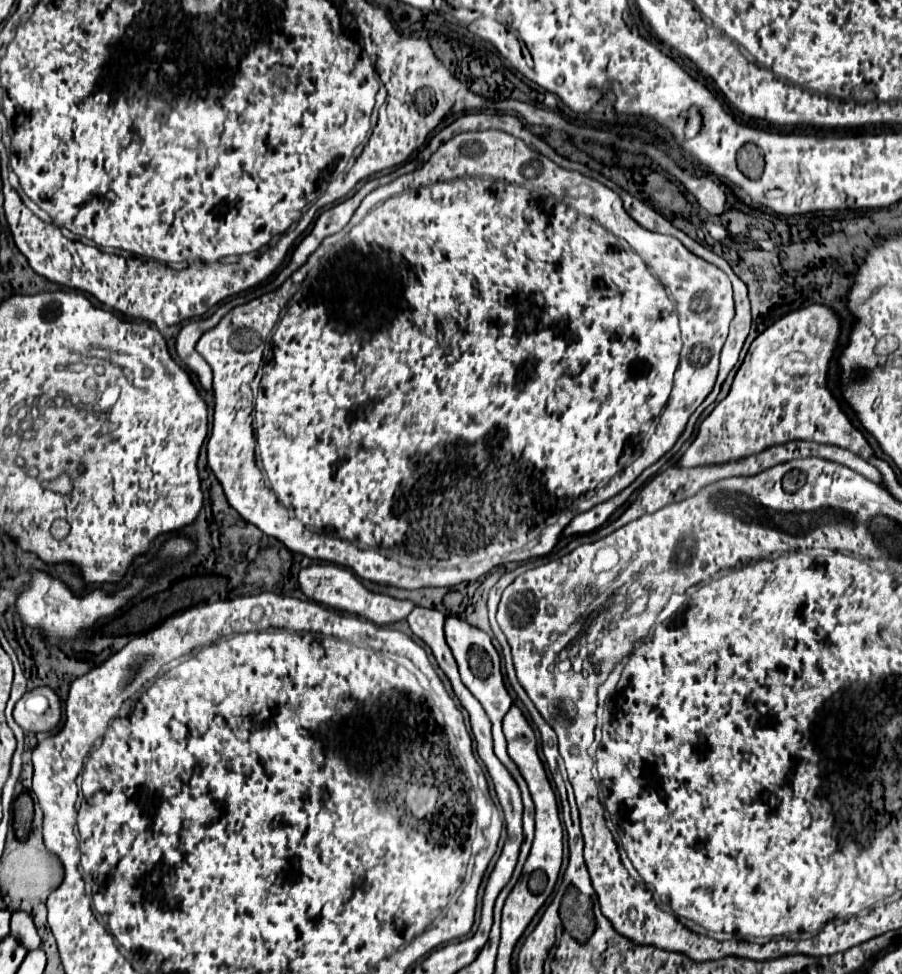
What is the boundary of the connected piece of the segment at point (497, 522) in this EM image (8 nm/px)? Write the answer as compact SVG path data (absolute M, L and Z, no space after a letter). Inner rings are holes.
M485 130L485 132L461 132L461 134L457 134L457 136L453 136L453 138L449 138L449 140L447 140L447 142L443 142L443 144L441 144L441 148L439 148L439 150L437 150L437 152L441 152L441 154L433 154L433 156L431 156L431 158L429 158L429 162L425 162L425 164L423 164L423 166L421 166L421 168L417 168L417 170L413 170L413 172L409 172L409 174L403 174L403 176L399 176L399 178L395 178L395 180L393 180L393 182L389 182L389 184L385 184L385 186L379 186L379 188L375 188L375 190L373 190L373 192L371 192L371 194L369 194L369 196L367 196L367 198L365 198L365 200L363 200L363 206L365 206L365 208L363 208L363 210L361 210L361 206L359 206L359 208L357 208L357 210L355 210L355 214L353 214L353 218L351 218L351 220L349 220L349 224L347 224L347 226L345 226L345 228L343 228L343 230L341 230L341 232L337 232L337 234L333 234L333 236L329 236L329 238L325 238L325 240L323 240L323 244L321 244L321 248L319 248L319 250L321 250L321 252L323 252L323 254L321 254L321 262L319 262L319 264L317 264L317 266L315 266L315 268L313 268L313 270L311 270L311 272L309 272L309 264L305 264L305 266L301 266L301 268L299 268L299 270L297 270L297 272L295 272L295 274L293 274L293 276L291 276L291 278L287 278L287 280L285 280L285 284L283 284L283 286L279 286L279 288L277 288L277 290L273 290L273 292L267 292L267 294L263 294L263 296L261 296L261 298L257 298L257 300L251 300L251 302L247 302L247 304L241 304L241 306L235 306L235 308L233 308L233 310L231 310L231 312L229 312L229 314L225 314L225 316L223 316L223 318L221 318L221 322L219 322L219 324L217 324L217 326L215 326L215 328L211 328L211 330L207 330L207 332L205 332L205 334L203 334L203 336L201 336L201 338L199 338L199 342L197 342L197 352L199 352L199 354L201 354L201 356L203 356L203 358L205 358L205 360L207 360L207 364L209 364L209 366L211 366L211 370L213 370L213 392L215 392L215 416L213 416L213 418L215 418L215 422L213 422L213 434L211 434L211 438L209 438L209 444L207 444L207 454L209 454L209 466L211 466L211 470L213 470L213 474L215 474L215 476L217 476L217 480L219 480L219 482L221 482L221 486L223 486L223 490L225 490L225 496L227 496L227 500L229 500L229 504L231 504L231 506L233 506L233 508L235 508L235 510L237 510L237 512L239 512L239 514L241 514L241 516L243 516L243 518L245 518L245 520L247 520L247 522L251 522L251 524L255 524L255 526L257 526L257 528L259 528L259 530L261 530L261 532L267 532L267 534L269 534L269 536L273 536L273 538L277 538L277 540L281 540L281 542L283 542L283 544L285 544L285 546L287 546L287 548L289 548L289 550L293 550L293 552L299 552L299 554L303 554L303 556L307 556L307 558L315 558L315 560L325 560L325 562L333 562L333 564L339 564L339 566L343 566L343 568L349 568L349 570L351 570L351 572L355 572L355 574L357 574L357 576L359 576L359 578L365 578L365 580L371 580L371 582L379 582L379 584L389 584L389 586L397 586L397 588L407 588L407 590L415 590L415 588L425 588L425 586L445 586L445 588L453 588L453 586L457 586L457 584L461 584L461 582L471 582L471 580L479 580L479 578L481 578L481 576L485 576L485 574L487 574L487 572L489 572L489 570L491 570L491 568L495 568L495 566L501 566L501 564L507 564L507 562L513 562L513 560L515 560L515 562L525 562L525 560L529 560L529 558L539 558L539 556L545 556L545 554L547 554L547 552L549 552L549 550L551 550L551 548L553 548L553 546L555 546L555 542L557 542L557 538L559 538L559 534L561 534L561 530L563 530L563 528L565 528L565 526L553 526L553 524L557 524L557 520L559 520L559 518L563 518L563 516L565 516L565 514L567 514L567 510L573 510L573 504L575 504L575 502L577 502L577 500L583 500L583 498L591 498L591 496L593 496L593 494L595 494L595 490L597 490L597 488L601 488L601 486L605 486L605 484L607 484L607 482L609 482L609 480L611 480L611 478L613 478L613 476L615 476L615 474L617 474L617 475L616 475L616 476L615 476L615 479L612 479L612 480L611 480L611 481L610 481L610 482L609 482L609 484L608 484L608 485L607 485L607 486L606 486L606 488L605 488L605 500L608 500L608 499L609 499L609 498L612 498L612 497L613 497L613 496L615 496L615 495L617 495L617 492L619 492L619 490L623 490L623 488L627 488L627 486L629 486L629 484L631 484L631 482L633 482L633 480L635 480L635 478L637 478L637 476L639 476L639 474L641 474L641 472L643 472L643 470L645 470L645 468L647 468L647 466L651 466L651 464L655 464L655 462L657 462L657 460L659 460L659 458L661 458L661 456L663 456L663 454L665 454L665 452L669 452L669 450L671 450L671 448L673 448L673 444L675 444L675 442L677 442L677 438L679 438L679 436L681 436L681 432L683 432L683 430L685 430L685 424L687 424L687 420L689 420L689 416L691 416L691 414L693 414L693 412L695 412L695 408L697 408L697 406L699 406L699 404L701 404L701 402L703 402L703 400L705 400L705 398L707 398L707 394L709 394L709 392L711 392L711 390L713 390L713 384L715 384L715 378L717 378L717 370L719 370L719 352L721 352L721 348L723 348L723 344L725 344L725 338L727 338L727 330L729 330L729 322L731 322L731 320L733 320L733 314L735 314L735 308L733 308L733 292L731 292L731 282L729 282L729 278L727 278L727 274L725 274L725 272L723 272L723 270L719 270L719 268L717 268L717 266L713 266L713 264L709 264L709 262L705 262L705 260L703 260L703 258L699 258L699 256L695 256L695 254L691 254L691 252L689 252L689 250L687 250L687 248L685 248L685 246L683 246L683 244L681 244L681 242L679 242L679 240L677 240L677 238L673 238L673 236L665 236L665 234L659 234L659 233L656 233L656 232L655 232L655 233L654 233L654 232L651 232L651 231L648 231L648 230L646 230L646 229L645 229L645 228L641 228L641 226L639 226L639 224L637 224L637 222L635 222L635 220L633 220L633 218L631 218L631 216L629 216L629 214L627 214L627 212L625 212L625 208L623 208L623 202L621 202L621 198L619 198L619 196L617 196L617 194L615 194L615 192L613 192L613 190L611 190L611 188L607 188L607 186L603 186L603 184L601 184L601 182L597 182L597 180L593 180L593 178L587 178L587 176L583 176L583 174L579 174L579 172L571 172L571 170L565 170L565 168L561 168L561 166L557 166L557 164L555 164L555 162L551 162L551 160L549 160L549 158L545 158L545 156L543 156L543 154L539 154L539 152L537 152L537 150L531 150L531 148L529 148L529 146L527 146L527 144L525 144L525 142L523 142L523 140L519 140L519 138L515 138L515 136L511 136L511 134L505 134L505 132L501 132L501 130ZM297 290L299 290L299 296L297 296L297 298L295 298L295 300L293 300L293 304L291 304L291 306L289 306L289 308L287 308L287 312L285 312L285 318L281 318L281 326L275 326L275 322L277 322L277 318L279 318L279 312L281 312L281 310L283 310L283 308L285 308L285 306L287 306L287 302L289 302L289 298L291 298L291 296L293 296L293 294L295 294L295 292L297 292ZM272 330L277 330L277 334L271 334L271 350L273 350L273 358L271 358L271 360L267 360L267 362L265 362L265 368L263 368L263 378L261 378L261 390L263 390L263 394L265 394L265 398L257 398L257 400L255 400L255 396L253 396L253 392L251 392L251 382L253 382L253 378L255 378L255 374L257 374L257 372L258 372L258 370L259 370L259 367L260 367L260 364L261 364L261 360L262 360L262 356L263 356L263 353L264 353L264 350L265 350L265 347L266 347L266 340L267 340L267 336L269 336L269 334L270 334L270 333L271 333L271 332L272 332ZM657 416L659 416L659 424L653 424L653 430L649 430L649 426L651 426L651 422L653 422L653 420L655 420L655 418L657 418ZM251 424L253 424L253 426L255 426L255 434L257 434L257 442L259 442L259 452L261 452L261 462L263 462L263 468L265 468L265 472L267 472L267 478L269 478L269 482L271 482L271 488L273 488L273 490L269 490L269 488L267 488L267 486L265 486L265 482L263 482L263 474L261 474L261 470L259 470L259 468L257 468L257 462L255 462L255 436L253 436L253 426L251 426ZM647 432L649 432L649 438L647 438L647 440L645 440L645 444L643 444L643 448L641 448L641 454L637 454L637 458L633 458L633 452L635 452L635 448L637 448L637 446L639 446L639 442L641 442L641 440L643 440L643 438L645 438L645 434L647 434ZM515 468L527 468L527 472L529 472L529 474L527 474L527 476L525 476L525 480L523 480L523 474L521 474L521 480L519 480L519 482L517 482L517 484L515 484L515 476L517 476L517 474L515 474Z

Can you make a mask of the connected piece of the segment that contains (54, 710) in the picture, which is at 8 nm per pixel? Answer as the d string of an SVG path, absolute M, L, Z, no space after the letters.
M49 686L35 688L15 704L13 718L25 732L49 732L61 722L61 700Z

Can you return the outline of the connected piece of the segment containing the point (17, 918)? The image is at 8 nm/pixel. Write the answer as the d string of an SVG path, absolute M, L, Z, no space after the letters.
M17 912L11 916L11 936L19 940L19 944L25 946L25 950L37 950L37 946L41 946L41 938L37 936L35 924L29 918L29 914Z

